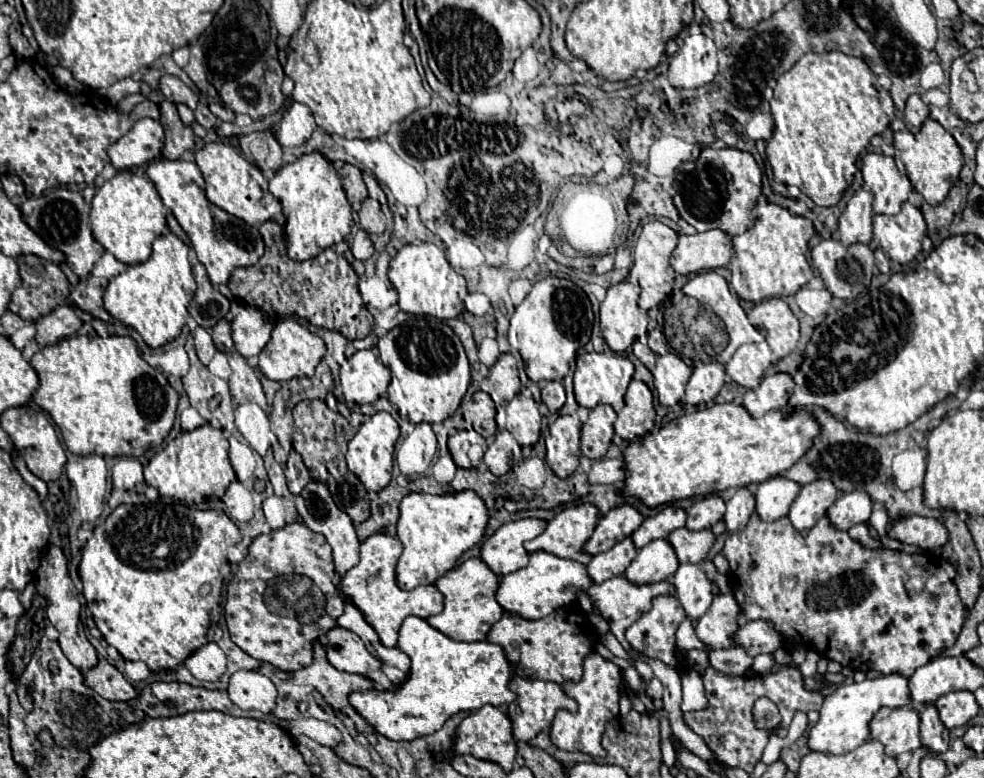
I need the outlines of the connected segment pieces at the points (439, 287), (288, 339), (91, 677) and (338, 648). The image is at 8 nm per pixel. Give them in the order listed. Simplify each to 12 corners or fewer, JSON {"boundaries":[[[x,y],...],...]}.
{"boundaries":[[[435,243],[389,263],[399,307],[459,317],[467,281]],[[299,321],[275,325],[259,353],[265,377],[313,377],[321,337]],[[107,659],[85,671],[91,689],[109,701],[129,701],[135,687]],[[353,631],[327,633],[327,657],[335,669],[359,675],[383,663]]]}

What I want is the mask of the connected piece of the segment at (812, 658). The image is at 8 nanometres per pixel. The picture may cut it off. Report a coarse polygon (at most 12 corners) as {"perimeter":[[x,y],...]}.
{"perimeter":[[807,649],[801,673],[815,675],[819,653]]}

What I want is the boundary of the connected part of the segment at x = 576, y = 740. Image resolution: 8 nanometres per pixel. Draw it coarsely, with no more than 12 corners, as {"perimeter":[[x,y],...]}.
{"perimeter":[[599,653],[561,687],[579,711],[557,711],[551,741],[603,757],[605,723],[619,715],[621,669]]}

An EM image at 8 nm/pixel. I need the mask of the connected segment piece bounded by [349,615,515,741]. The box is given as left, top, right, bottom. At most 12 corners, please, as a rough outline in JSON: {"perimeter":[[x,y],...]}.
{"perimeter":[[407,617],[411,675],[351,705],[393,741],[515,701],[501,645]]}

